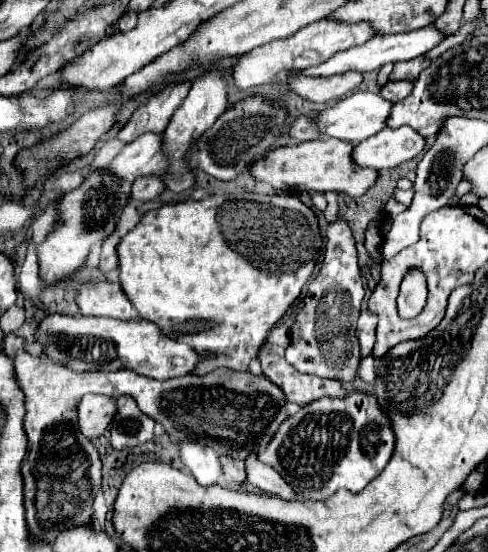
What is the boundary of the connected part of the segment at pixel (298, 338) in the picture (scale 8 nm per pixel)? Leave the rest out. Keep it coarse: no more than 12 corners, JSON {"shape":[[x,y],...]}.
{"shape":[[351,226],[325,232],[323,266],[291,324],[301,374],[355,382],[363,280]]}

